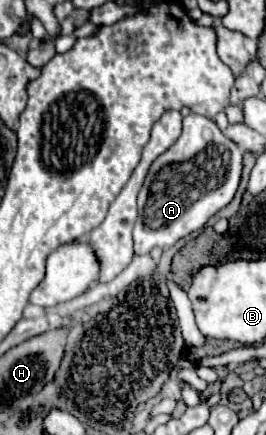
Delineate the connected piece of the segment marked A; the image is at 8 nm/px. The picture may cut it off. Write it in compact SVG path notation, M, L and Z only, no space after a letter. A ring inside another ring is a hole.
M188 114L182 120L180 138L154 160L138 194L138 220L134 226L136 254L146 254L154 246L170 248L192 232L202 230L214 214L232 202L242 178L242 158L244 148L228 140L214 120Z

